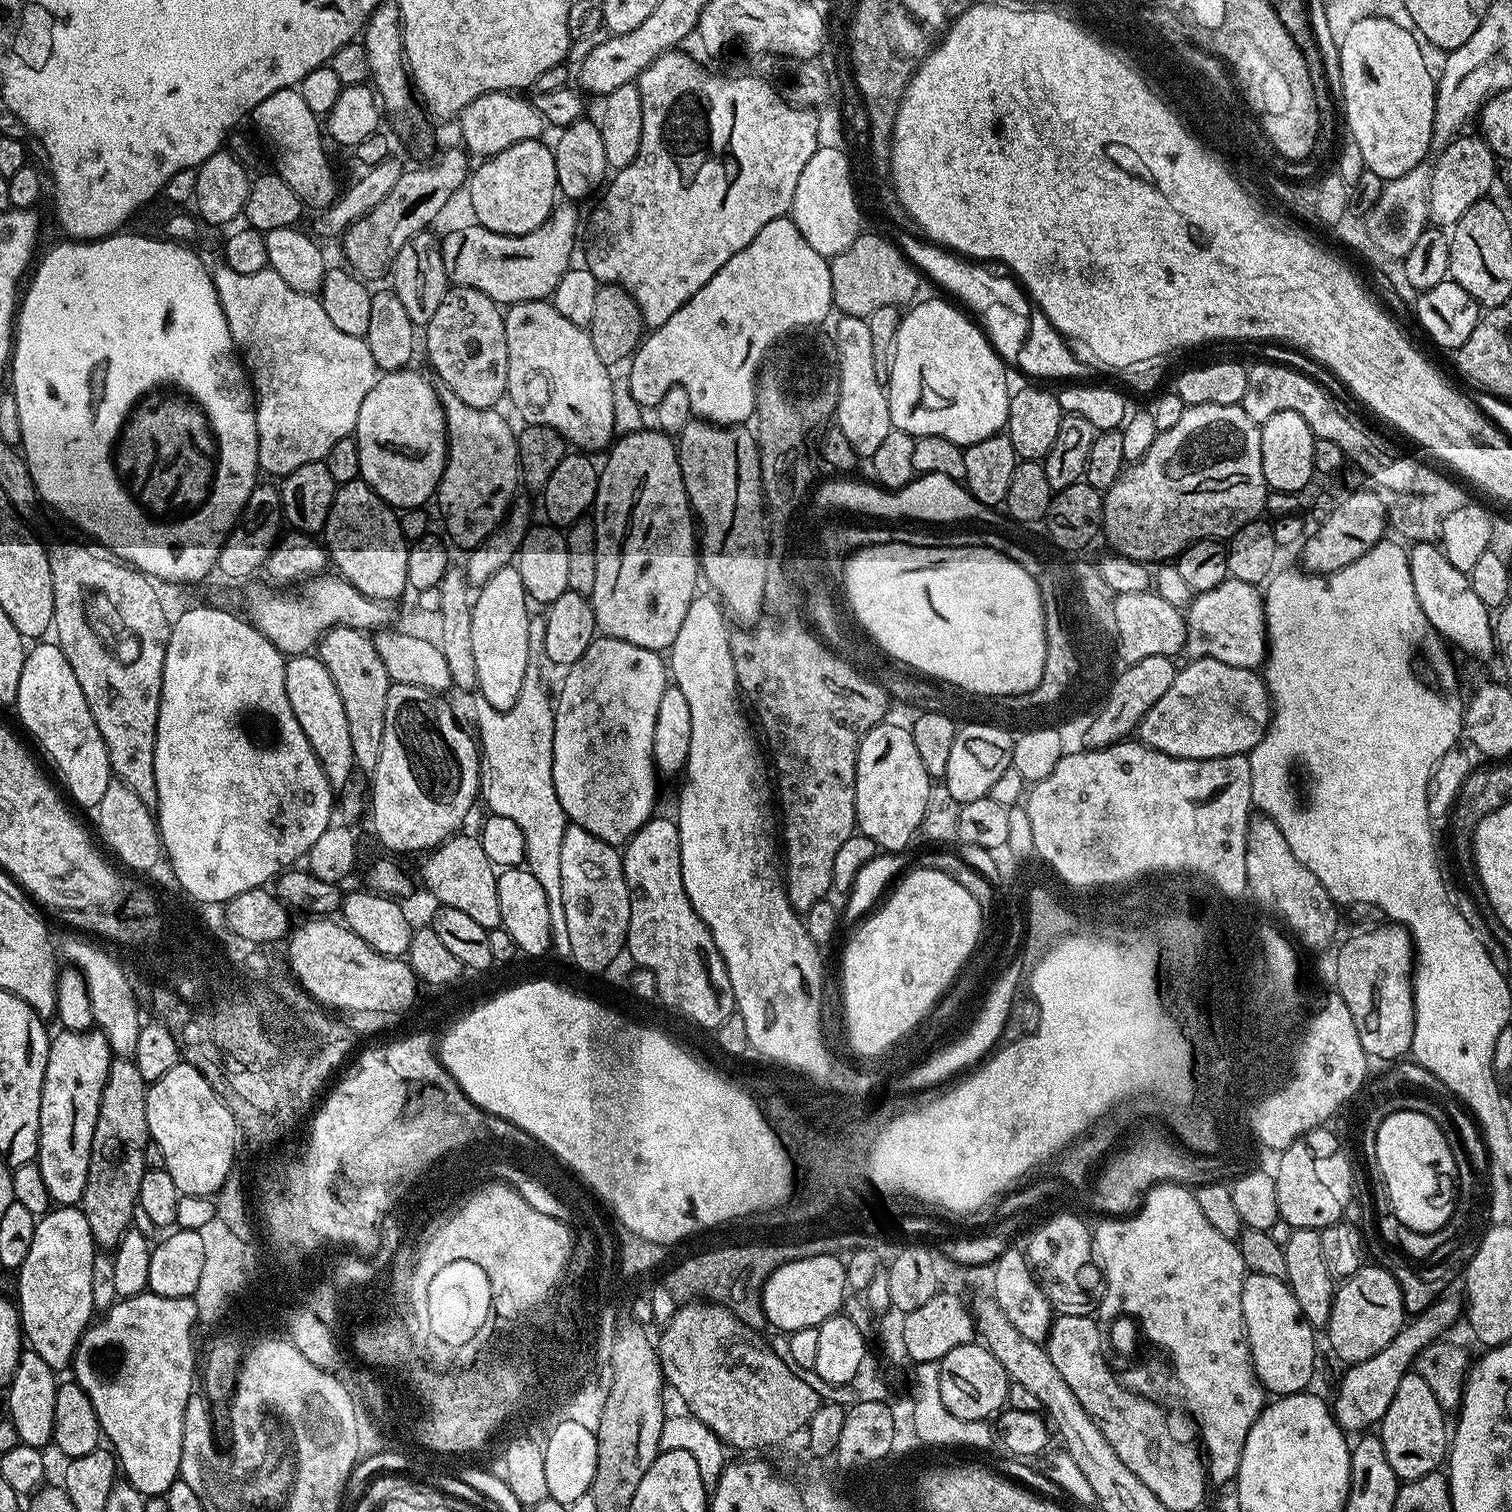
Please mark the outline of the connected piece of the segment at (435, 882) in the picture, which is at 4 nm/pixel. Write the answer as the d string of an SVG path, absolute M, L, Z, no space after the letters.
M475 835L451 836L423 857L420 864L420 880L424 888L437 901L437 905L454 910L462 910L469 918L474 918L478 926L489 930L500 927L502 909L498 907L498 886L496 885L497 869L486 858L479 839Z

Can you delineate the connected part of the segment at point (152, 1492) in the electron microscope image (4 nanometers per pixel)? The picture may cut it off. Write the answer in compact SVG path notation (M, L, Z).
M147 1290L139 1292L137 1296L126 1296L117 1299L116 1303L103 1313L95 1322L89 1324L87 1330L82 1334L78 1342L76 1352L72 1356L70 1372L73 1372L75 1383L86 1390L90 1402L94 1406L94 1414L98 1414L98 1422L103 1439L110 1445L114 1453L119 1471L123 1479L134 1486L134 1490L141 1492L146 1498L152 1496L163 1496L170 1490L170 1486L177 1480L180 1474L180 1463L182 1462L182 1430L184 1429L184 1415L186 1414L186 1402L194 1395L192 1379L198 1376L198 1356L192 1353L192 1328L197 1327L195 1302L193 1297L186 1298L162 1298L158 1294Z

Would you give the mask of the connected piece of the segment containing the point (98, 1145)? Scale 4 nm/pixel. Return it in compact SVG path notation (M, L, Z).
M115 1057L107 1072L99 1102L98 1120L91 1143L90 1170L80 1207L87 1216L92 1238L104 1250L112 1250L132 1223L132 1210L139 1203L138 1189L147 1171L144 1148L150 1142L146 1122L147 1081L138 1071L133 1059Z

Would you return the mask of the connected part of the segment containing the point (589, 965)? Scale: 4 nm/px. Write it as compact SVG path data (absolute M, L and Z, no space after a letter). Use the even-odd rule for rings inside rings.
M569 823L562 838L561 881L571 961L584 972L603 973L627 945L630 898L623 857L615 845L604 843L585 828Z

